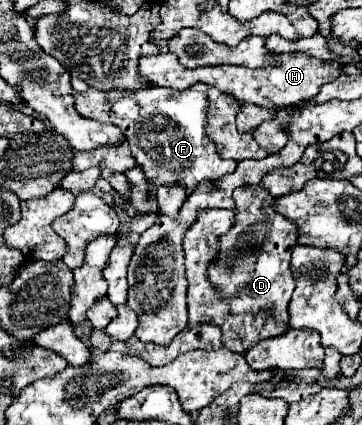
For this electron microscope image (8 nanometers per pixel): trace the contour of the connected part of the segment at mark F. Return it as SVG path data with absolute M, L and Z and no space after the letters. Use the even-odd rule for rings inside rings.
M203 83L197 87L187 87L185 91L173 91L167 87L149 87L141 91L99 91L87 89L85 93L75 93L75 109L89 119L101 123L117 125L131 147L135 161L145 171L149 183L173 185L181 183L191 195L201 183L215 183L225 175L233 173L237 161L221 159L213 147L213 141L205 135L207 123L207 91Z

